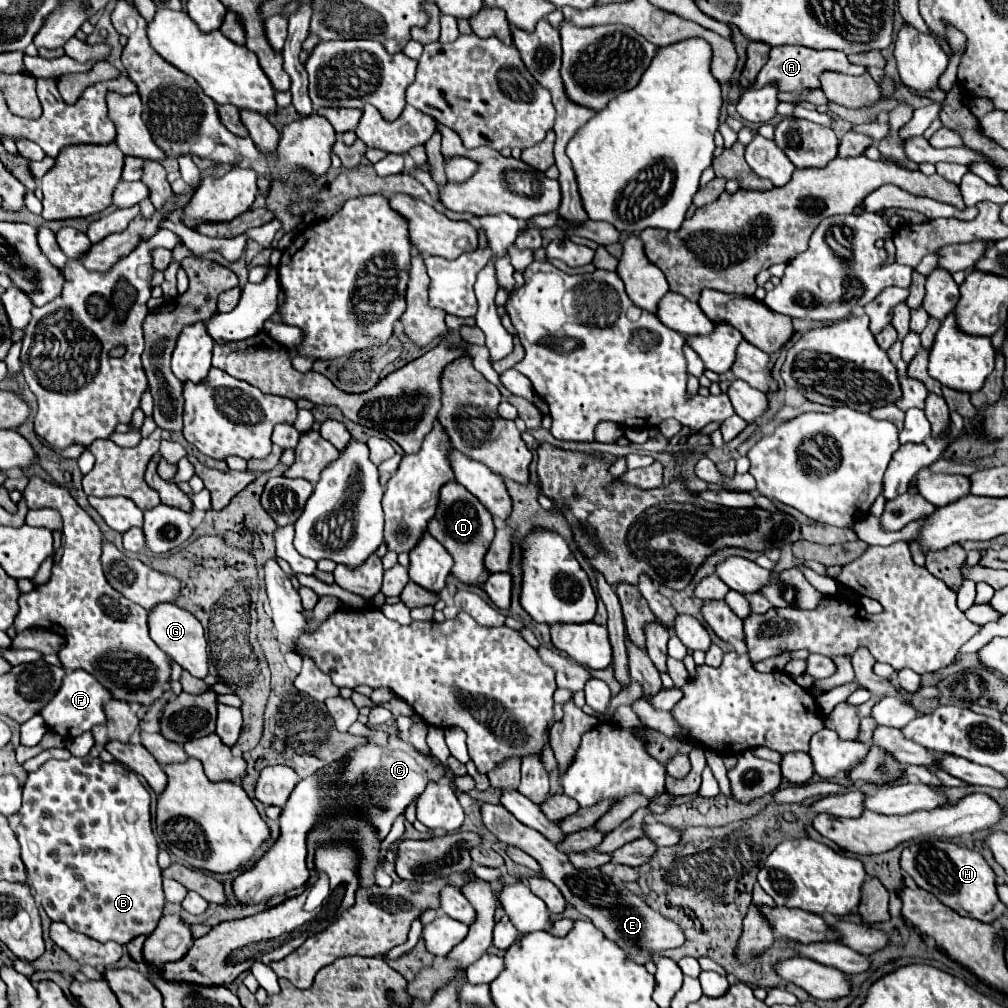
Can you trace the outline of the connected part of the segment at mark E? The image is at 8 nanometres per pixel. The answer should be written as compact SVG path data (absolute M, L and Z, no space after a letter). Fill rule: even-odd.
M483 804L481 814L491 834L495 834L501 842L517 846L529 856L533 856L541 864L543 876L561 890L565 900L577 912L589 918L605 934L607 940L619 944L619 948L623 948L627 956L631 956L631 960L635 960L637 964L647 964L649 960L663 956L665 950L679 948L685 942L683 930L675 922L663 918L663 914L659 912L653 912L653 908L649 908L649 904L641 896L627 890L623 882L613 882L609 876L603 876L599 868L575 868L565 852L557 850L557 846L551 844L547 838L539 836L539 832L521 824L503 806Z

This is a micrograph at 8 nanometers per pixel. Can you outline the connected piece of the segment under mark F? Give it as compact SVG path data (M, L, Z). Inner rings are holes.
M73 670L65 676L65 680L63 680L59 692L53 696L53 700L41 710L41 716L53 732L61 734L63 738L77 738L83 732L91 730L95 724L105 722L103 704L109 700L111 700L111 694L93 676L87 676L87 672L83 672L83 670Z

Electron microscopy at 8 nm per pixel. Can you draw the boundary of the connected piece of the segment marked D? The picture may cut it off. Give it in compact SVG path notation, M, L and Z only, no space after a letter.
M451 480L451 482L443 484L437 514L429 522L429 534L439 544L443 544L445 550L453 556L453 562L455 562L451 568L453 576L457 576L465 584L477 584L477 586L481 586L487 580L489 572L483 566L483 556L485 556L487 548L491 546L493 534L495 534L493 518L487 512L487 508L459 482Z

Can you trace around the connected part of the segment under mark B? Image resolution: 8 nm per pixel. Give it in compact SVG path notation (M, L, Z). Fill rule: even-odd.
M71 756L69 760L49 760L43 764L43 768L39 768L37 772L31 772L25 786L23 786L23 806L19 810L19 824L15 828L17 840L21 844L21 860L25 864L25 870L29 876L33 876L31 890L35 900L45 908L47 916L53 922L65 922L71 930L81 932L93 940L101 940L101 942L117 942L121 946L125 946L129 940L137 938L137 936L149 936L159 918L163 916L163 906L165 906L165 894L161 888L161 868L157 866L157 854L159 854L159 846L157 840L153 836L153 828L151 828L151 814L149 814L149 792L145 790L145 786L139 782L137 774L127 770L123 764L119 762L103 762L101 758L75 758Z

